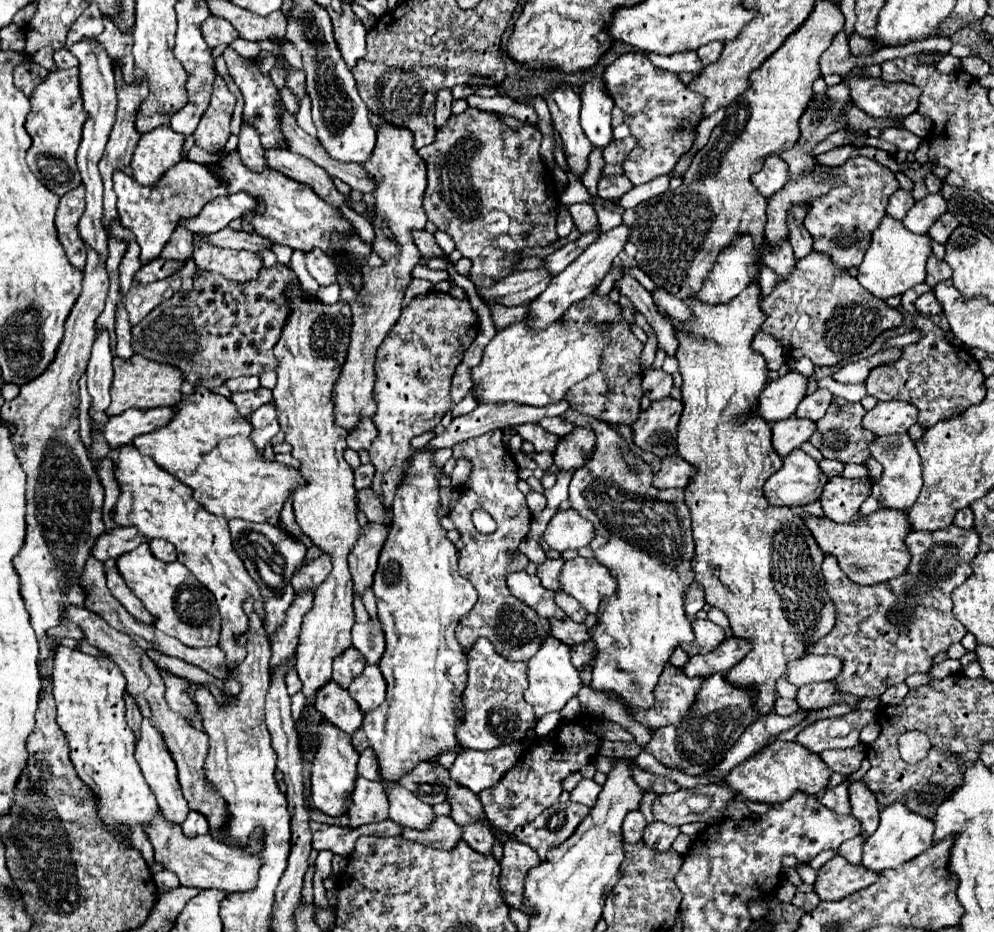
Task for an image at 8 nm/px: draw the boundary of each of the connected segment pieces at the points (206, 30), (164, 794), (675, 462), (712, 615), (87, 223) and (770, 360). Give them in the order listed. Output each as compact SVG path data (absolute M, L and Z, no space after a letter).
M210 16L202 22L202 36L210 48L216 48L222 44L232 44L238 38L238 32L232 24L228 24L228 20Z
M142 718L142 724L140 724L140 736L136 740L136 746L134 746L134 758L148 782L148 786L152 788L156 800L158 800L158 806L164 814L164 818L170 822L170 824L182 824L190 812L184 796L182 796L182 790L180 790L180 782L178 782L178 776L176 776L176 762L172 760L172 754L168 752L166 744L164 744L164 738L160 736L160 732L156 732L156 728L152 728L150 720L148 718Z
M676 454L676 456L666 456L662 458L662 468L654 474L652 484L656 484L656 488L666 490L666 488L686 488L686 484L692 478L694 468L684 464L684 460Z
M710 608L710 612L708 612L708 618L714 622L714 624L718 624L718 626L722 626L724 630L726 630L726 634L730 634L730 624L728 624L728 618L726 618L726 614L722 612L722 610L716 610L716 608Z
M82 40L70 46L70 52L80 60L80 90L84 98L84 108L90 114L90 118L84 124L82 132L82 142L76 152L76 162L78 170L82 174L82 182L86 188L86 212L80 218L78 230L82 234L82 240L94 248L102 260L108 256L108 238L106 230L102 228L102 178L98 172L98 160L104 154L104 146L108 142L110 130L114 126L116 118L116 86L114 86L114 72L112 72L112 62L106 56L104 48L96 40Z
M758 332L752 340L752 350L762 354L764 360L766 360L766 366L770 370L778 370L786 358L784 358L784 348L780 344L780 340L774 340L770 334L764 334L764 332Z

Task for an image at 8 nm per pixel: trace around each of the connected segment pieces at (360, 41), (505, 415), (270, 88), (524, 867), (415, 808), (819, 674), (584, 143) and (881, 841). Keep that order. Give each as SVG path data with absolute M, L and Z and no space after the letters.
M350 4L342 6L342 14L330 10L332 26L334 26L334 40L344 56L348 68L354 68L358 60L366 56L366 30L358 16L352 12Z
M560 400L560 404L552 404L548 408L524 408L524 404L478 404L476 410L472 410L470 414L466 416L458 416L450 422L450 426L442 432L442 434L436 434L424 448L452 448L454 444L462 442L462 440L468 440L468 438L476 438L476 436L482 436L486 432L492 432L496 428L506 428L506 426L516 426L516 424L524 424L524 422L540 422L542 418L546 416L562 416L566 410L570 408L570 404L566 400Z
M230 46L224 50L222 56L226 60L230 78L234 80L234 84L240 88L240 92L244 96L242 122L256 128L256 132L260 136L260 144L262 144L264 150L268 150L268 148L288 148L288 144L284 144L284 136L280 136L280 108L282 108L282 104L276 104L276 100L280 100L280 92L272 84L270 74L260 72L260 68L256 68L254 60L246 60L246 58L238 56L234 52L234 48L230 48Z
M510 838L504 844L504 856L502 856L502 874L500 874L500 888L504 890L504 900L510 908L524 912L524 880L528 876L528 870L538 866L540 858L532 848L526 844Z
M394 784L386 796L390 800L390 818L404 828L424 830L436 818L430 804L420 802L416 796L412 796L412 792L398 784Z
M808 654L788 664L786 680L802 688L804 684L812 682L826 682L834 680L842 670L842 660L838 656L814 656Z
M562 86L546 94L544 100L562 138L568 170L576 178L582 178L582 174L588 170L588 156L592 152L592 144L580 128L580 98L570 86Z
M896 802L890 804L880 812L880 824L876 832L864 842L864 852L862 852L862 866L872 870L872 872L882 872L886 868L896 868L912 858L916 858L920 852L928 850L932 846L932 836L934 836L934 824L928 822L924 816L918 816L910 812L904 804Z

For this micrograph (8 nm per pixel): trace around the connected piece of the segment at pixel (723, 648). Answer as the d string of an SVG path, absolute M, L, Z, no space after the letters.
M730 636L720 644L720 648L712 650L710 654L692 656L684 664L682 672L686 672L686 676L690 676L690 678L694 678L694 676L708 678L716 672L728 672L750 652L750 648L752 648L752 644L748 644L746 640Z

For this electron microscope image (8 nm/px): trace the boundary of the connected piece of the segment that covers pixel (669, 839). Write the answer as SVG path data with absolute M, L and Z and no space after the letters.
M652 822L644 832L644 844L650 846L652 850L668 850L678 834L680 830L676 826L664 822Z

